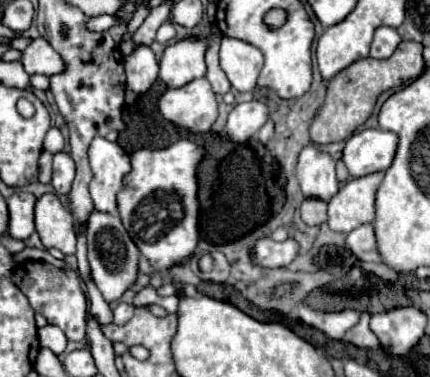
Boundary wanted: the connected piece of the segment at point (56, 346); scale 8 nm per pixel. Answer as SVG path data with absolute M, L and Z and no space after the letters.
M45 325L37 331L37 337L39 337L39 345L41 347L47 347L51 349L55 355L63 353L65 351L65 345L67 345L67 337L63 335L63 331L55 325Z

